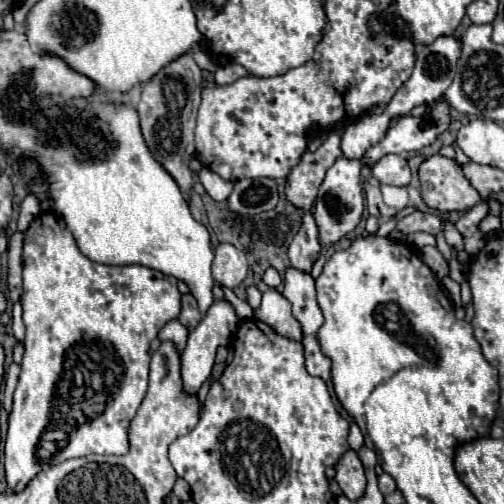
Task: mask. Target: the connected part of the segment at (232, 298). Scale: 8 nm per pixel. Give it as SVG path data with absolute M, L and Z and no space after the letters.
M224 286L221 287L223 289L225 298L228 299L228 301L230 301L230 303L232 303L232 305L234 306L234 309L240 321L252 319L253 310L250 307L250 305L247 303L247 301L239 299L236 296L236 294L233 292L233 290L228 289Z

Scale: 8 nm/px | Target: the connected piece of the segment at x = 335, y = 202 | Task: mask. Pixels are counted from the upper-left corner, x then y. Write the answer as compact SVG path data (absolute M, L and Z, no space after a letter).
M340 157L326 173L324 177L324 183L318 191L318 197L316 197L316 213L314 213L314 219L316 219L316 225L318 225L318 231L320 231L320 243L322 243L322 255L320 259L314 263L314 265L324 265L326 263L326 249L330 245L334 245L336 241L344 239L348 233L354 231L354 227L358 225L360 217L362 217L362 209L364 209L364 201L362 201L362 185L360 185L360 161L354 161L354 159L348 159L348 157Z

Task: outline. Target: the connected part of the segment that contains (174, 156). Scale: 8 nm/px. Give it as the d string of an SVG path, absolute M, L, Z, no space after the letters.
M182 55L174 63L166 65L150 83L142 87L142 101L138 103L140 127L144 141L152 157L172 175L184 195L194 189L194 175L190 171L190 159L194 155L194 127L200 105L202 69L190 55Z

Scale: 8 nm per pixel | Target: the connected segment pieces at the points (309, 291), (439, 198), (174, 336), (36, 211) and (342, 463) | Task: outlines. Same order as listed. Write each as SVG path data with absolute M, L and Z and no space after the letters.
M288 267L284 275L282 295L290 301L292 315L302 325L302 333L306 335L318 333L324 319L322 319L322 311L316 301L314 279L310 277L310 273L302 273L294 267Z
M432 155L420 165L422 199L438 213L468 213L478 201L480 193L462 175L460 165L454 159Z
M170 321L162 327L160 331L160 341L172 341L176 345L178 351L182 351L186 347L186 339L188 339L188 329L180 323L180 321Z
M26 195L26 199L22 201L20 207L20 217L18 217L18 231L24 233L30 227L30 221L34 221L34 217L38 217L42 211L38 207L38 199L34 195Z
M346 451L340 461L336 463L336 483L340 485L342 493L350 499L350 501L356 501L364 489L366 489L366 475L364 475L364 467L358 459L358 453L356 451Z

